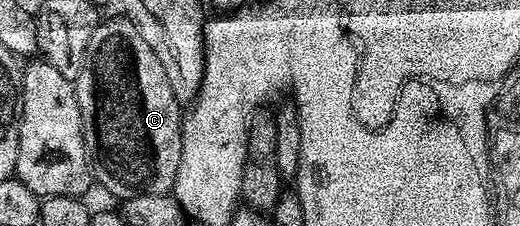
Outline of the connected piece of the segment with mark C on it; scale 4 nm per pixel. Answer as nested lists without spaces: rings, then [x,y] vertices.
[[[127,17],[119,18],[108,20],[105,18],[98,23],[89,39],[88,47],[84,51],[81,71],[75,80],[78,109],[82,113],[82,125],[84,126],[84,147],[88,150],[90,170],[97,184],[100,182],[112,195],[120,195],[119,198],[121,200],[129,199],[135,195],[167,195],[171,192],[176,180],[178,165],[182,157],[182,133],[180,132],[182,126],[182,103],[181,100],[174,97],[174,89],[170,89],[168,78],[166,77],[166,69],[162,69],[162,61],[158,61],[154,49],[150,49],[150,45],[146,45],[142,33],[138,33],[138,29],[131,19]]]

